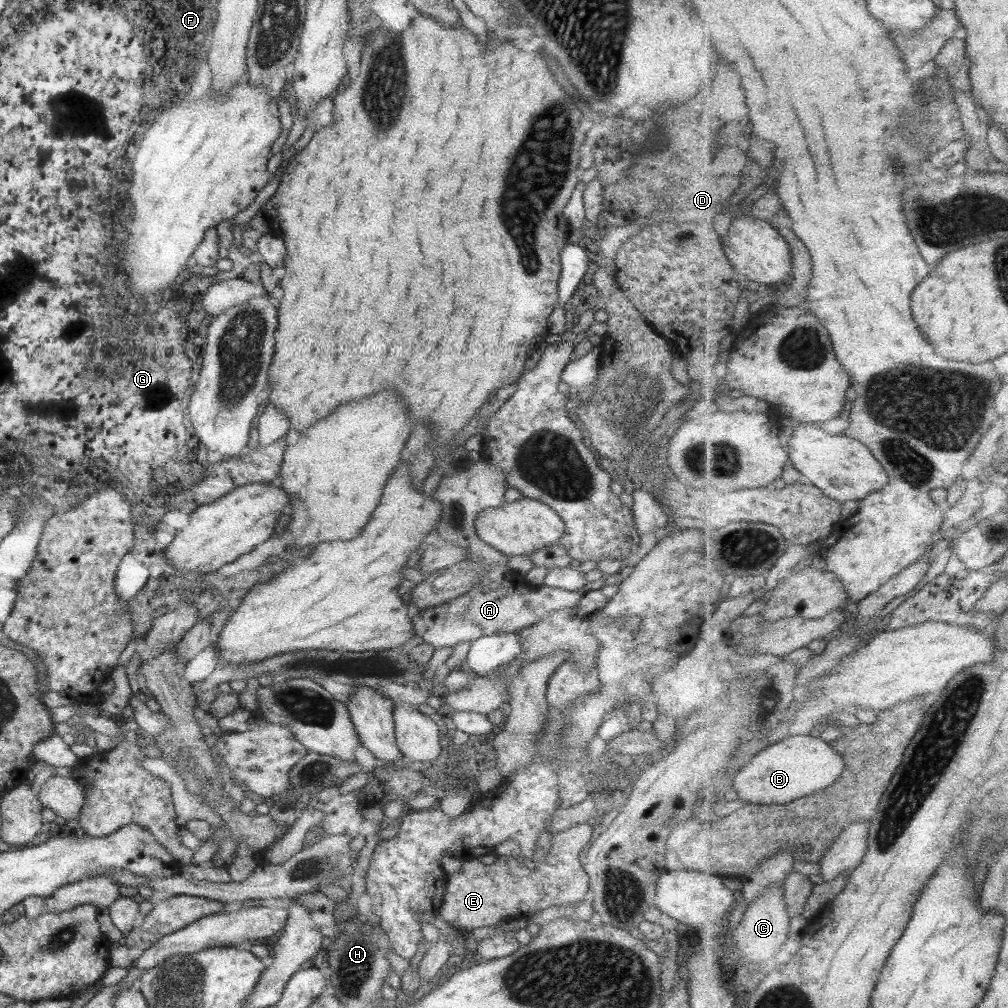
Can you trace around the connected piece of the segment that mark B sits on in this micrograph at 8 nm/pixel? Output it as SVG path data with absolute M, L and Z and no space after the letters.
M789 736L755 756L735 780L735 790L741 800L772 805L787 804L821 792L837 782L846 767L846 760L829 742L815 736Z

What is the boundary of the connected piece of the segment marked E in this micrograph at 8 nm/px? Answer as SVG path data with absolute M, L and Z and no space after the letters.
M587 823L565 828L559 834L551 835L551 846L547 854L537 853L529 860L517 856L498 856L489 866L484 866L477 859L461 860L460 871L447 875L445 896L436 910L437 917L451 928L469 934L474 928L497 925L506 919L527 918L535 911L551 906L567 906L582 902L587 898L588 876L579 863L579 856L586 850L591 834L596 831L597 827L588 826Z

